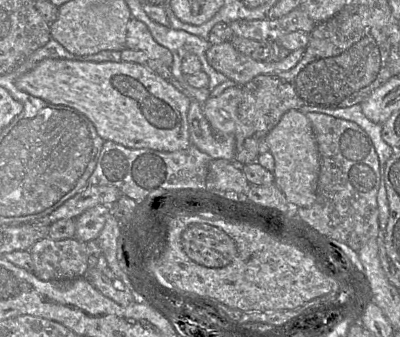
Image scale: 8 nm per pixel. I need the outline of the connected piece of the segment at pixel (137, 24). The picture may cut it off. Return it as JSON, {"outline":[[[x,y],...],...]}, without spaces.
{"outline":[[[131,18],[127,24],[126,48],[142,51],[151,59],[157,60],[167,67],[170,67],[173,62],[171,52],[158,44],[148,27],[135,18]]]}

